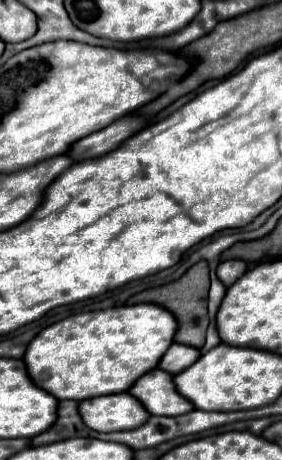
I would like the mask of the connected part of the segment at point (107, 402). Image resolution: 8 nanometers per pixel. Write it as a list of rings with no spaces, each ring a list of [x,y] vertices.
[[[131,393],[85,399],[83,403],[79,403],[79,413],[87,427],[101,433],[135,429],[147,423],[147,419],[151,417]]]

